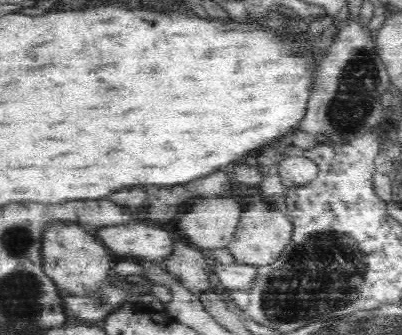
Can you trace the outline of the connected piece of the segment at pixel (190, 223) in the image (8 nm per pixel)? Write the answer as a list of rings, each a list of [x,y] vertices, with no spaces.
[[[216,195],[183,213],[179,226],[193,245],[212,251],[229,245],[241,212],[232,195]]]

